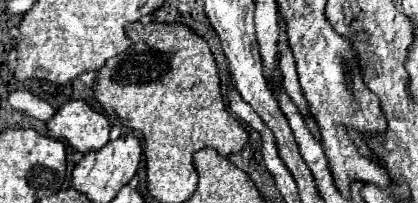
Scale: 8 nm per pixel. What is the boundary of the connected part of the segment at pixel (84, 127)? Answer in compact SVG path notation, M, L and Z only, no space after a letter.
M82 100L66 102L50 120L48 132L56 140L68 142L74 150L86 154L100 150L108 142L108 118Z

